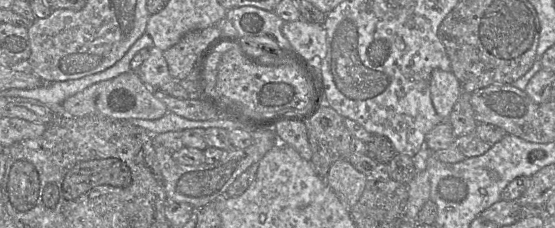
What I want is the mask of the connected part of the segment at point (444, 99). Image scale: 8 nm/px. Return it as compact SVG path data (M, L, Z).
M434 69L430 79L430 92L433 106L442 121L447 121L462 87L452 71Z

